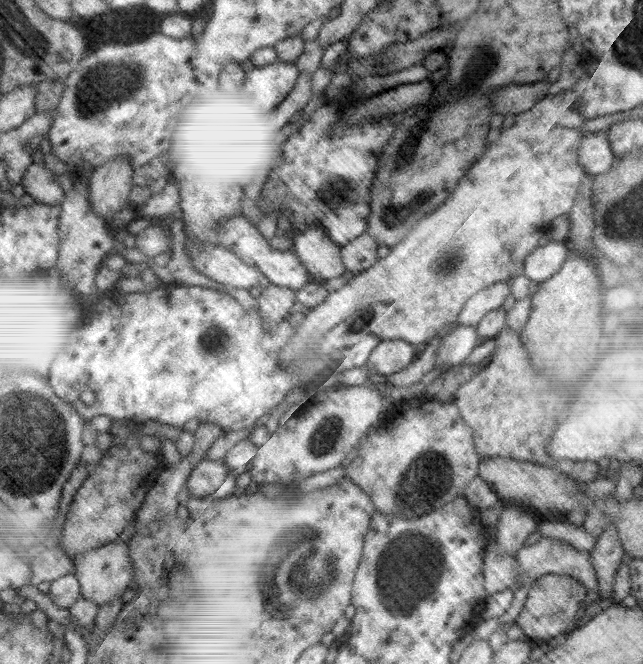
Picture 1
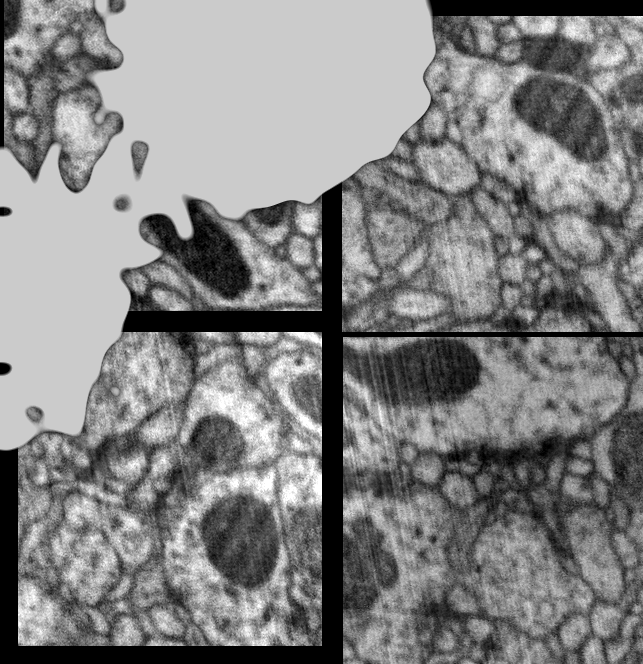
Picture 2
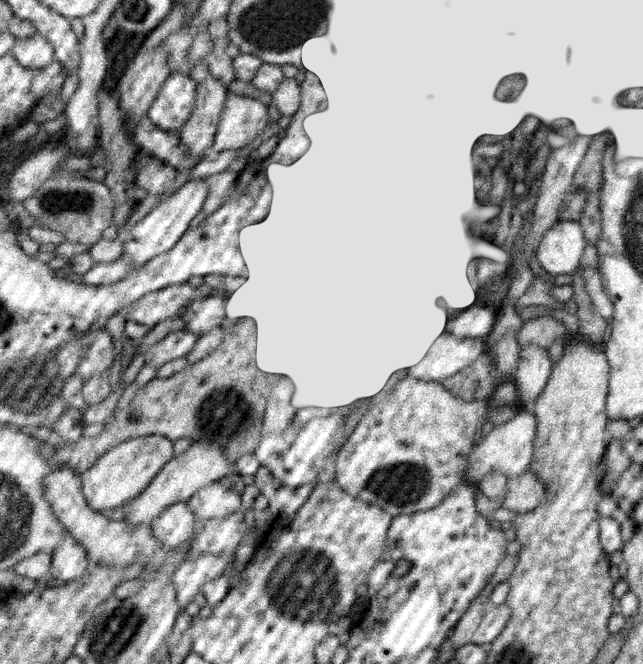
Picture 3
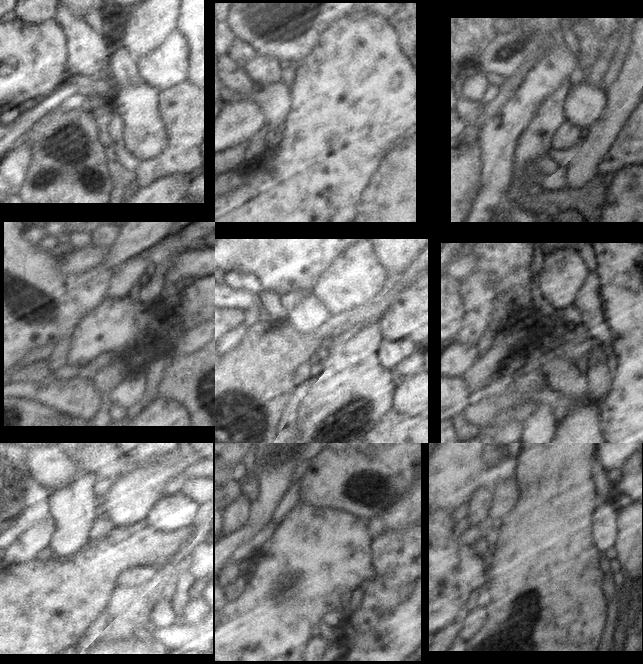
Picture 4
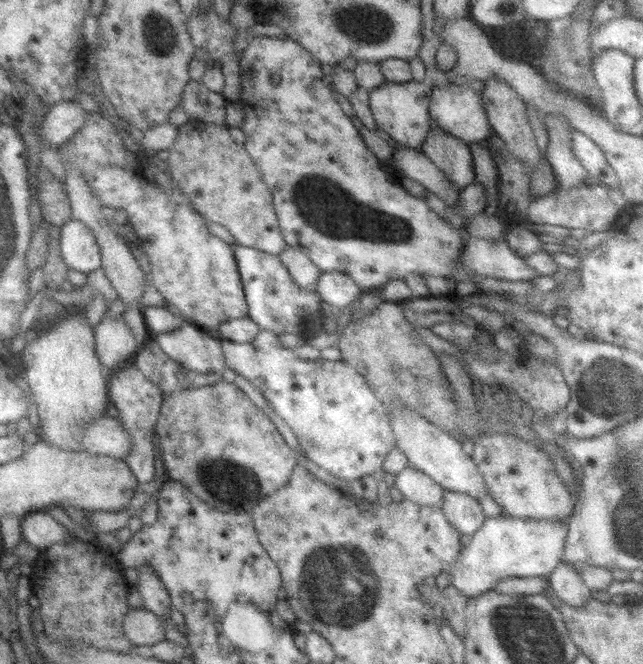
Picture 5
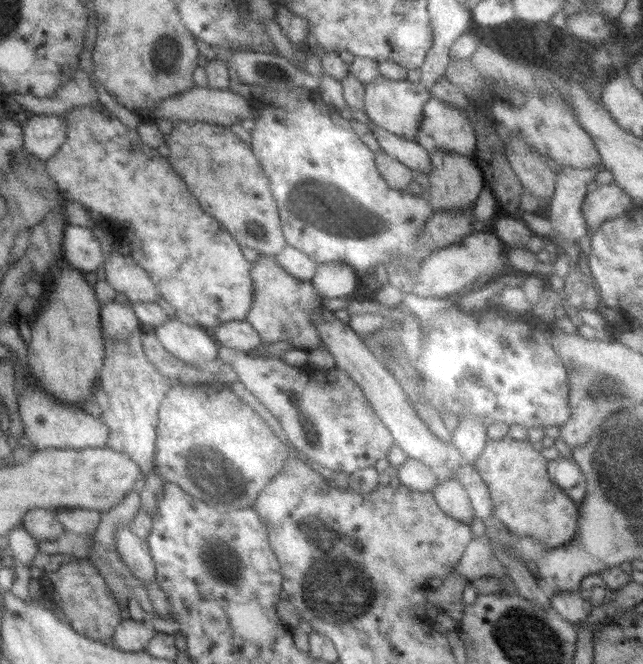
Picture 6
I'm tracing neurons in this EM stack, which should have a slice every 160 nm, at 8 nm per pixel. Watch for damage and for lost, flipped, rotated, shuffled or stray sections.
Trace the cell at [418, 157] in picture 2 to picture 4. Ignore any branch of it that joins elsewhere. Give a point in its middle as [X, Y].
[166, 65]

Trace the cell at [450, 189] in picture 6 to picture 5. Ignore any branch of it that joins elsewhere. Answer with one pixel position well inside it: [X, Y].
[447, 151]

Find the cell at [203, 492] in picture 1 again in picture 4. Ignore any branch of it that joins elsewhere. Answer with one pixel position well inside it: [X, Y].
[172, 512]

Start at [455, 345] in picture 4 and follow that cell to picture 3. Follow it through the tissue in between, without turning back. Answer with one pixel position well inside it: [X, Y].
[476, 322]

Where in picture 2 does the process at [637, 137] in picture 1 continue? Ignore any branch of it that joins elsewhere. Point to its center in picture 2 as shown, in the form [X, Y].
[11, 88]

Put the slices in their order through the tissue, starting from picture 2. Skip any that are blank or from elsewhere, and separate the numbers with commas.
2, 1, 6, 5, 3, 4

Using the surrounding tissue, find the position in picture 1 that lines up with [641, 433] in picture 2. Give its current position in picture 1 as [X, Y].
[34, 415]

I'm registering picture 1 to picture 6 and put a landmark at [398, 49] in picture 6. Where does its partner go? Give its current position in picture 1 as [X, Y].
[256, 35]

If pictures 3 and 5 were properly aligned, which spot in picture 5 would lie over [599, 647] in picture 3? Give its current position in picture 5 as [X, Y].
[43, 647]

